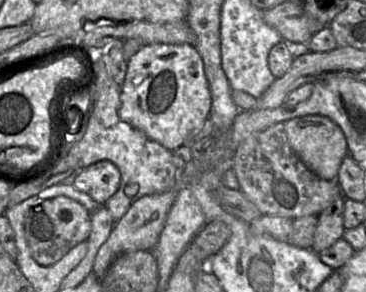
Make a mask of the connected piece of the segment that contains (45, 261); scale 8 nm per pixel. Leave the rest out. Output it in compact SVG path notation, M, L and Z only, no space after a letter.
M58 196L32 207L25 217L24 229L33 259L41 266L50 266L77 244L88 239L91 232L91 218L82 204L69 197Z

